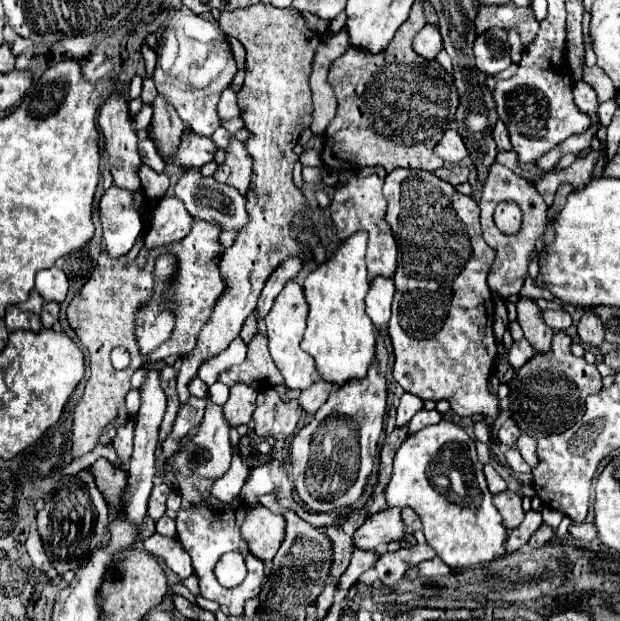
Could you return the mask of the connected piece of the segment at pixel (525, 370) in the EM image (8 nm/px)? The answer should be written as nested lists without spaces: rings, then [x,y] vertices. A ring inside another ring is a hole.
[[[555,332],[551,352],[543,352],[527,360],[517,376],[509,382],[509,410],[521,432],[531,438],[541,438],[571,428],[585,412],[585,398],[601,390],[601,374],[585,358],[571,354],[573,338],[567,332]]]

